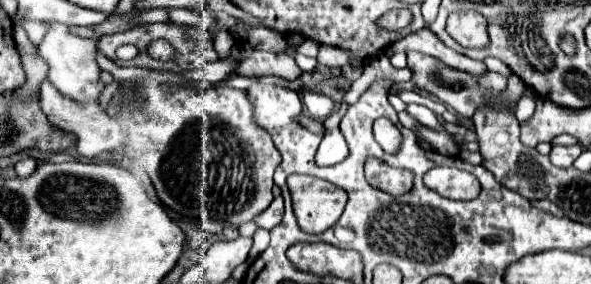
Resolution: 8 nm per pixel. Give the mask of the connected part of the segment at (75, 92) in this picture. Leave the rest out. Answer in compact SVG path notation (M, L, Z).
M49 25L49 33L45 35L43 43L37 47L39 55L49 63L49 81L51 85L67 99L91 103L97 101L103 91L103 81L99 79L99 65L95 61L97 53L97 39L83 39L71 35L67 25Z

